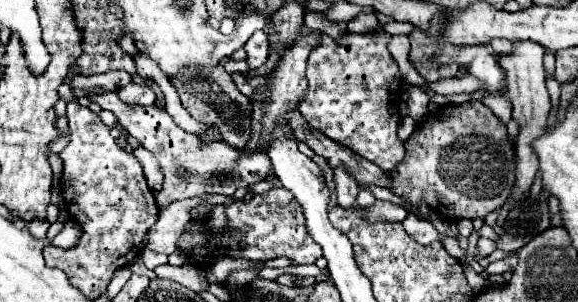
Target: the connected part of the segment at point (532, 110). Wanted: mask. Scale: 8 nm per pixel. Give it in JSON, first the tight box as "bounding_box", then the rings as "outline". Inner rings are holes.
{"bounding_box":[499,43,551,199],"outline":[[[513,43],[513,51],[499,59],[499,65],[505,71],[507,87],[509,87],[509,101],[513,103],[513,117],[519,121],[521,129],[517,135],[517,181],[511,193],[511,199],[521,197],[533,183],[535,173],[539,169],[539,159],[533,151],[533,141],[545,133],[547,113],[551,109],[549,93],[545,87],[545,69],[543,64],[545,49],[537,43]]]}

